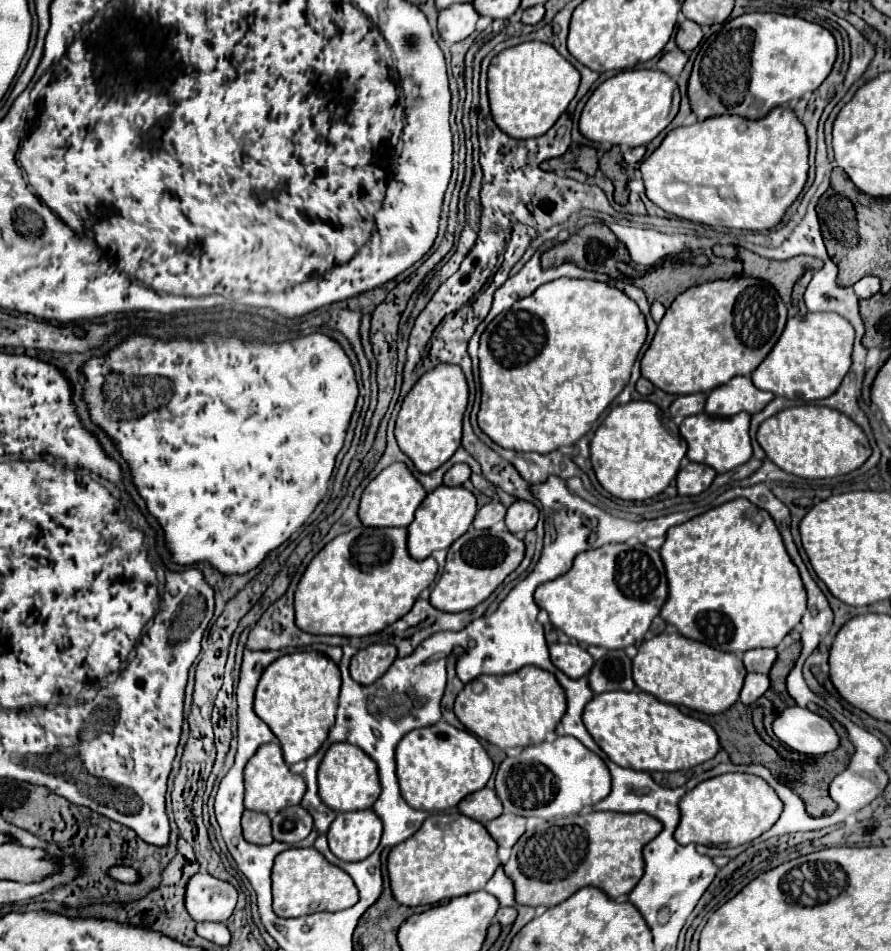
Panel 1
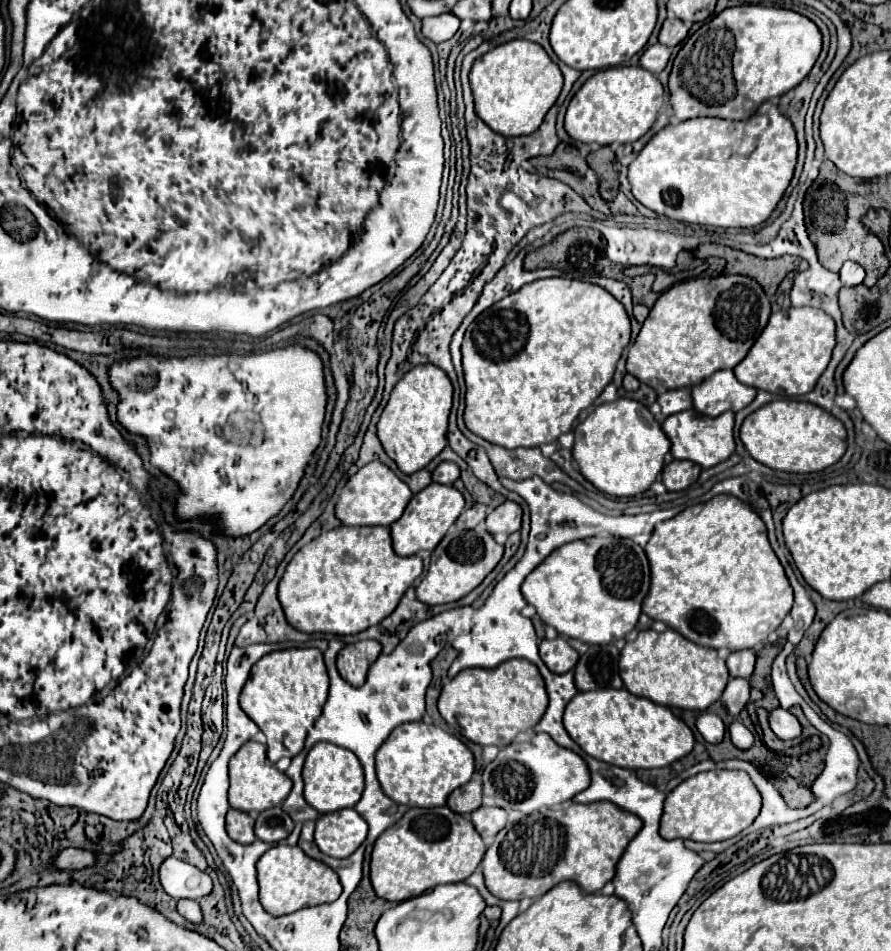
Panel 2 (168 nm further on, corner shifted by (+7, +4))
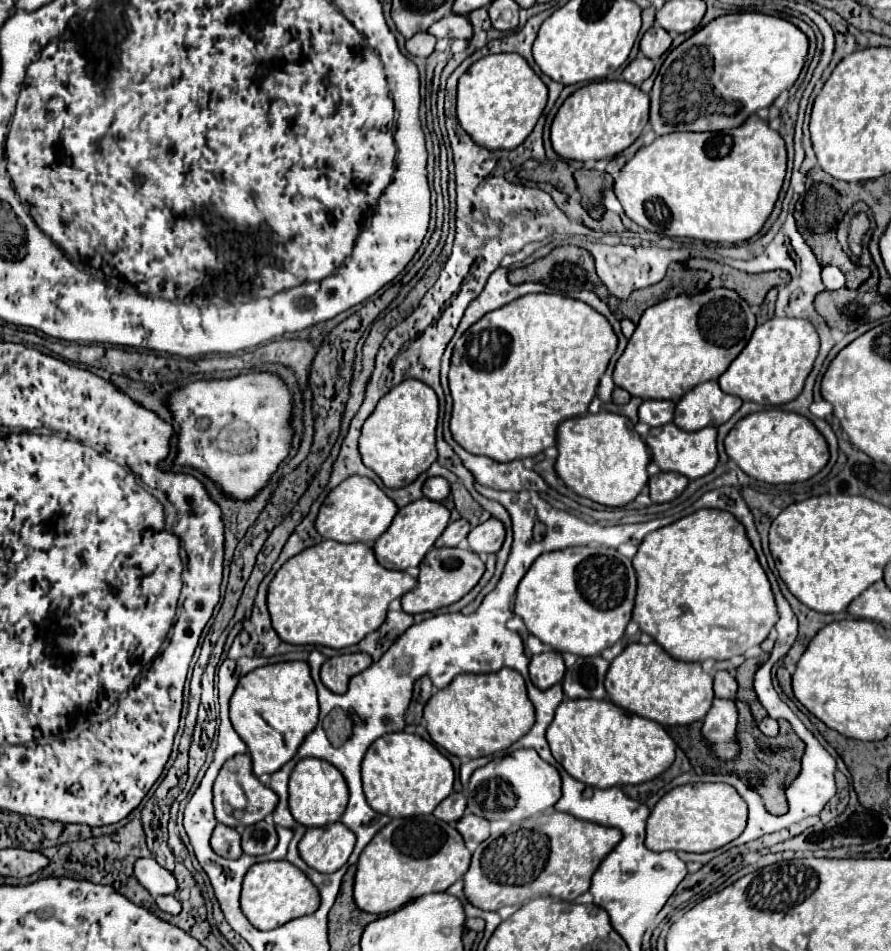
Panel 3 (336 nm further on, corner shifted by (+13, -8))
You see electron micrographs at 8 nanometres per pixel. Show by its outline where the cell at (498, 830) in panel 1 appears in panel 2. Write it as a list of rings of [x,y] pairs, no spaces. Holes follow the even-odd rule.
[[[481,806],[479,810],[475,810],[471,814],[471,822],[473,826],[477,828],[477,832],[483,836],[483,838],[493,838],[497,836],[499,830],[505,828],[507,824],[507,812],[497,808],[497,806]]]

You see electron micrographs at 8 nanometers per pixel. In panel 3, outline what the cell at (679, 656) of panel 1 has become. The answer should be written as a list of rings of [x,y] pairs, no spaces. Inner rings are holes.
[[[629,644],[609,666],[605,690],[615,706],[661,726],[685,726],[703,720],[713,704],[713,678],[699,662],[671,658],[659,644]]]

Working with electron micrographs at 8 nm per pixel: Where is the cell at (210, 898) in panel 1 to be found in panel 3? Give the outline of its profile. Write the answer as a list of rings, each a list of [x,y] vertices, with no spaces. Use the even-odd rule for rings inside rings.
[[[139,858],[135,862],[135,878],[141,886],[145,886],[153,898],[163,894],[173,894],[177,882],[169,870],[159,866],[153,858]]]

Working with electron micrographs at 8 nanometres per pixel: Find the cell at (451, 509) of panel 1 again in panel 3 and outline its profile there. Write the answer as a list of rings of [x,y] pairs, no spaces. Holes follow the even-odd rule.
[[[419,498],[399,508],[391,526],[373,544],[377,562],[389,570],[407,570],[409,566],[419,566],[419,562],[429,552],[429,548],[435,544],[435,540],[441,536],[447,524],[449,524],[449,510],[443,504],[433,502],[429,498]]]

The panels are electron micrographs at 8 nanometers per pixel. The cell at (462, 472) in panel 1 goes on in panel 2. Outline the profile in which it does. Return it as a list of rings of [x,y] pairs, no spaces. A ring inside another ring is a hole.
[[[441,462],[433,470],[433,482],[439,484],[453,484],[459,478],[459,466],[455,462]]]

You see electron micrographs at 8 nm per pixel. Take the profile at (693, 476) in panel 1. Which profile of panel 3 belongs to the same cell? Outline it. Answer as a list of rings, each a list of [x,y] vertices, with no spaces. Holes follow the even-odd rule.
[[[659,472],[649,478],[649,498],[653,504],[663,504],[675,500],[685,488],[689,480],[675,472]]]

